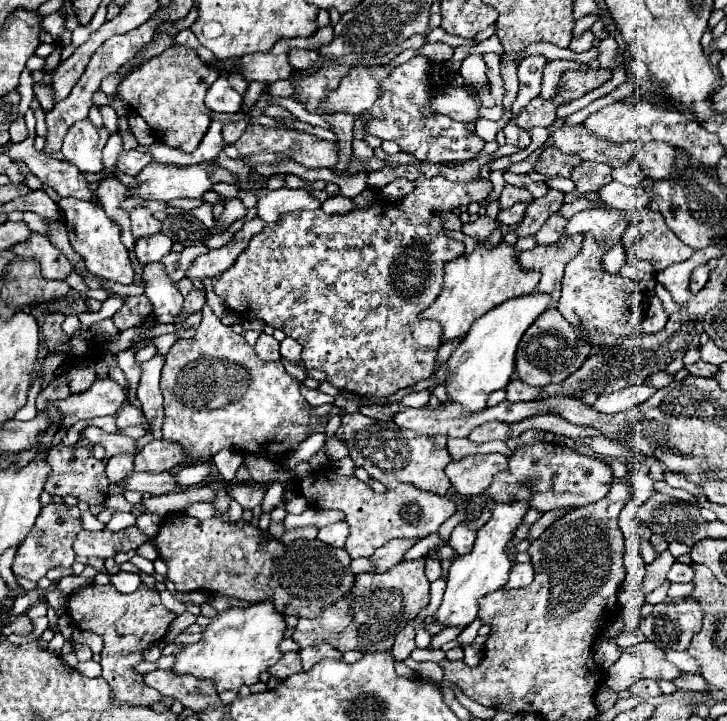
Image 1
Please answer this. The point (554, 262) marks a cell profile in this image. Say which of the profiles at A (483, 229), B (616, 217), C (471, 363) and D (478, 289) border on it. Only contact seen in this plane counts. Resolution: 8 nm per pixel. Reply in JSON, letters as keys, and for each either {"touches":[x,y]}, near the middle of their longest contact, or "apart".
{"A":"apart","B":{"touches":[574,233]},"C":{"touches":[546,294]},"D":{"touches":[529,269]}}

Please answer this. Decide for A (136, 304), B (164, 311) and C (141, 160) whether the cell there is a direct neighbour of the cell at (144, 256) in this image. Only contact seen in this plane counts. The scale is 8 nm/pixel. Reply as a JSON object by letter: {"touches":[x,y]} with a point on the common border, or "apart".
{"A":"apart","B":{"touches":[151,263]},"C":"apart"}

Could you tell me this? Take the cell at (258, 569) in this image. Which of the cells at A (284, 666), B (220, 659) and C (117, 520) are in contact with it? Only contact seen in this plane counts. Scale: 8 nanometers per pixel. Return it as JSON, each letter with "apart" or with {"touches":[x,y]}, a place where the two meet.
{"A":"apart","B":{"touches":[273,605]},"C":{"touches":[120,529]}}

